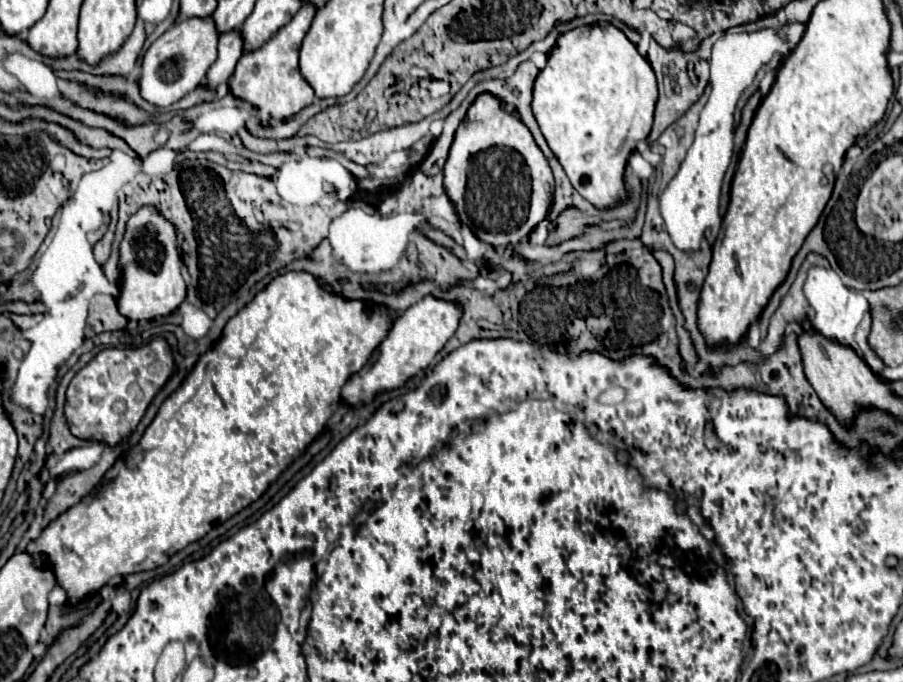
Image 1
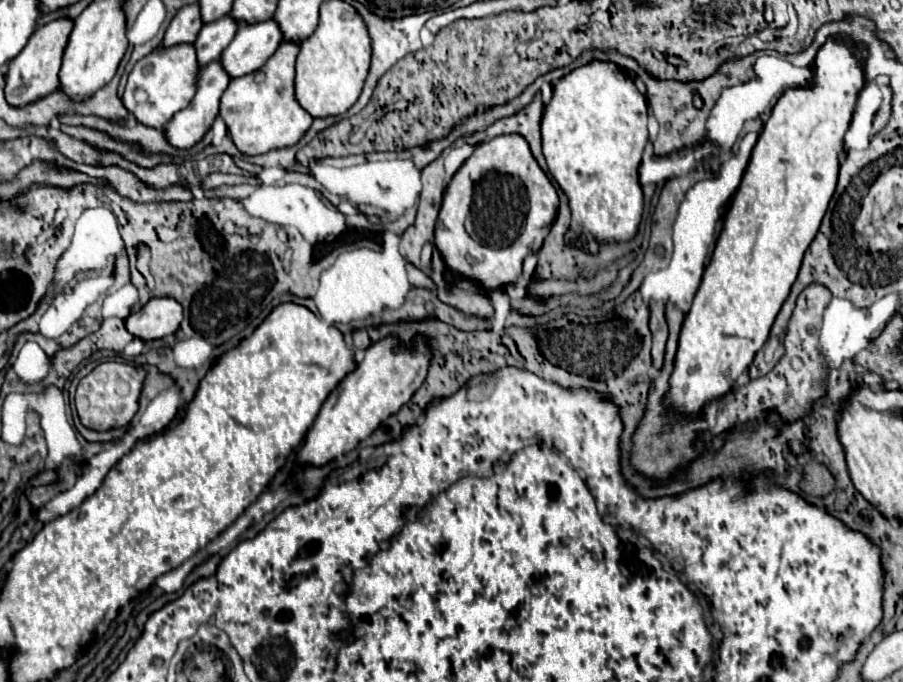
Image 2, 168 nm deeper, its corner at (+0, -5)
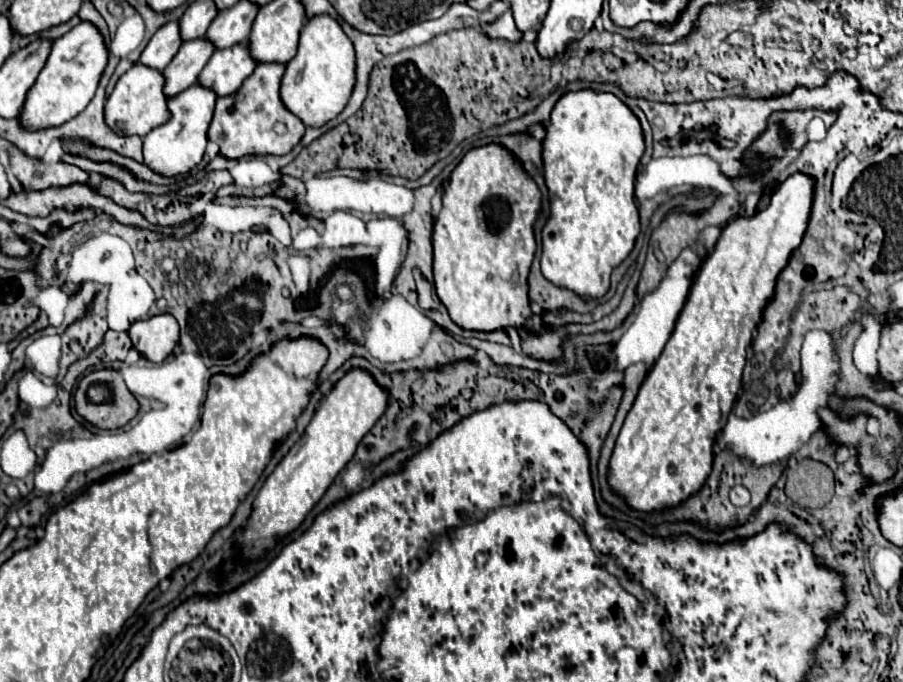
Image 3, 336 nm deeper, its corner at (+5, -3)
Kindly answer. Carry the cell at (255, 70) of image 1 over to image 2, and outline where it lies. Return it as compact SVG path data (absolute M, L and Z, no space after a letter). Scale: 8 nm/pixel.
M280 43L276 53L260 69L264 81L256 81L254 73L232 79L220 101L220 117L242 155L262 155L272 149L296 145L312 125L312 117L300 109L294 97L294 61L298 45Z

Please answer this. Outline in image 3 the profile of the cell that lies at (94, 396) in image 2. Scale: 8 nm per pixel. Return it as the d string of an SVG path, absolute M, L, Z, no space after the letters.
M99 381L99 383L93 383L87 391L87 397L91 403L95 405L101 405L101 403L111 403L113 401L113 389L109 387L109 383L105 381Z

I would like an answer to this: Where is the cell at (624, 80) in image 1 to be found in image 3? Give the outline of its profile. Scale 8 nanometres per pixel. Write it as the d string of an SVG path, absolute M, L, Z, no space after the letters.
M579 89L565 93L553 107L543 139L545 183L551 195L551 219L543 227L543 275L581 297L603 297L609 289L611 271L631 253L641 231L635 199L635 171L645 151L643 129L635 113L613 93Z

